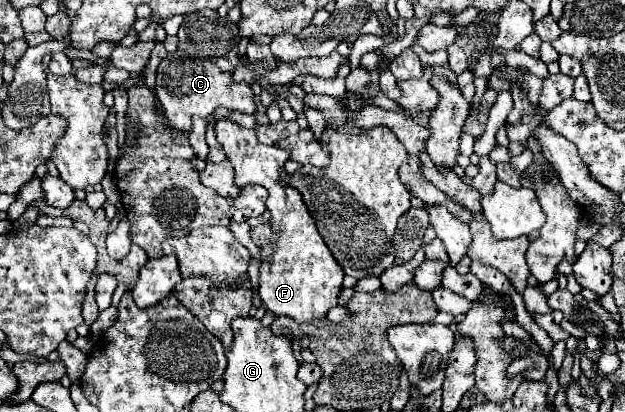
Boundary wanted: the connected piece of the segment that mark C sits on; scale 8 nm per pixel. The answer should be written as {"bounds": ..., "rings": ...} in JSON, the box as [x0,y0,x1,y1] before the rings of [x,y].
{"bounds":[156,57,256,131],"rings":[[[192,57],[164,59],[158,65],[158,73],[156,73],[156,95],[166,111],[170,127],[182,129],[182,131],[190,131],[190,127],[192,127],[190,117],[192,115],[210,117],[214,113],[214,109],[218,109],[218,107],[234,109],[240,113],[254,113],[256,111],[256,105],[252,101],[254,93],[252,93],[250,85],[234,83],[230,73],[220,71],[208,59],[192,59]]]}

